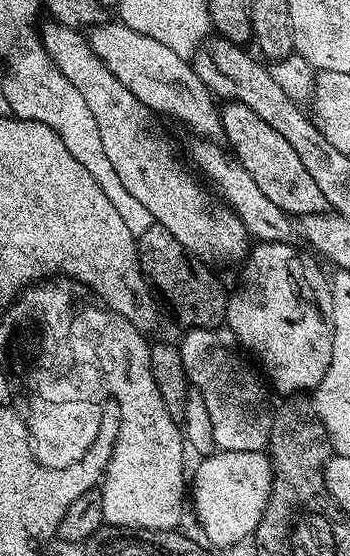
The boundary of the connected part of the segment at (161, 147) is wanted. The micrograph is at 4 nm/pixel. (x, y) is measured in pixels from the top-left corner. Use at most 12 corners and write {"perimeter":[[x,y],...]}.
{"perimeter":[[79,29],[42,48],[88,102],[136,202],[195,256],[241,261],[244,222],[182,172],[150,109]]}

